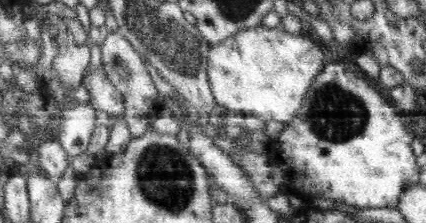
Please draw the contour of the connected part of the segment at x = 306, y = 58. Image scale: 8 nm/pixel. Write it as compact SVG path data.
M264 25L247 28L208 46L207 74L216 106L227 108L229 114L254 115L265 122L274 120L286 124L297 119L304 96L324 69L325 54L321 43L307 39L302 32L291 34L282 28Z

